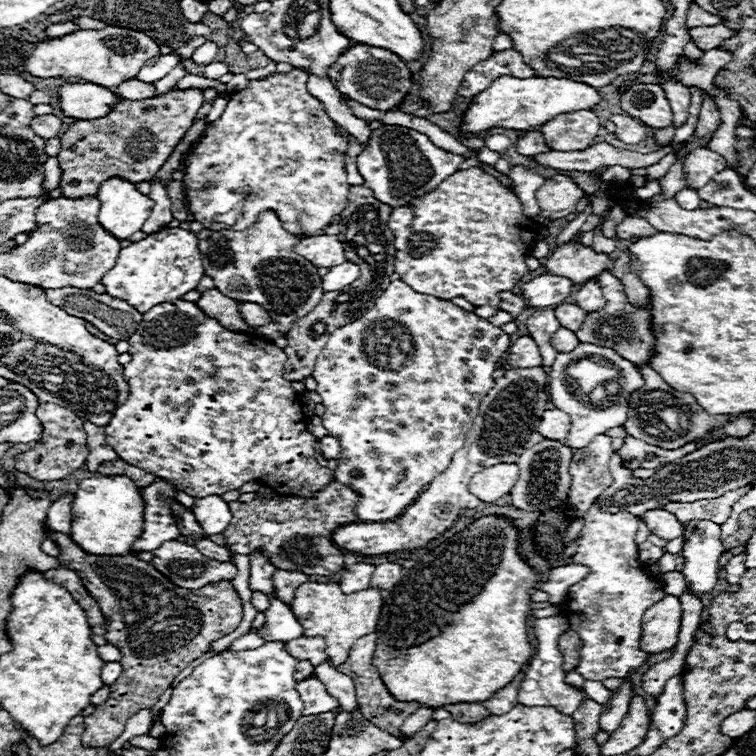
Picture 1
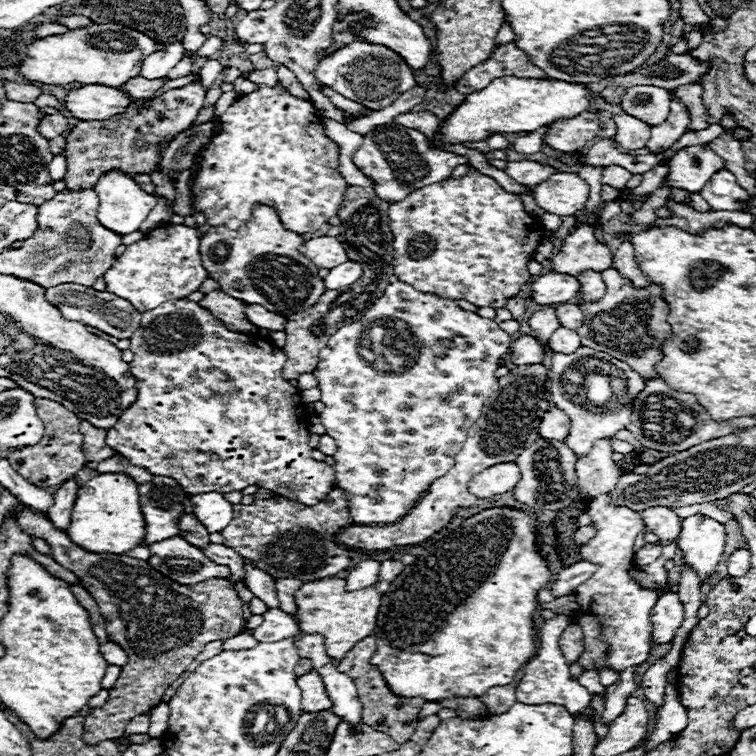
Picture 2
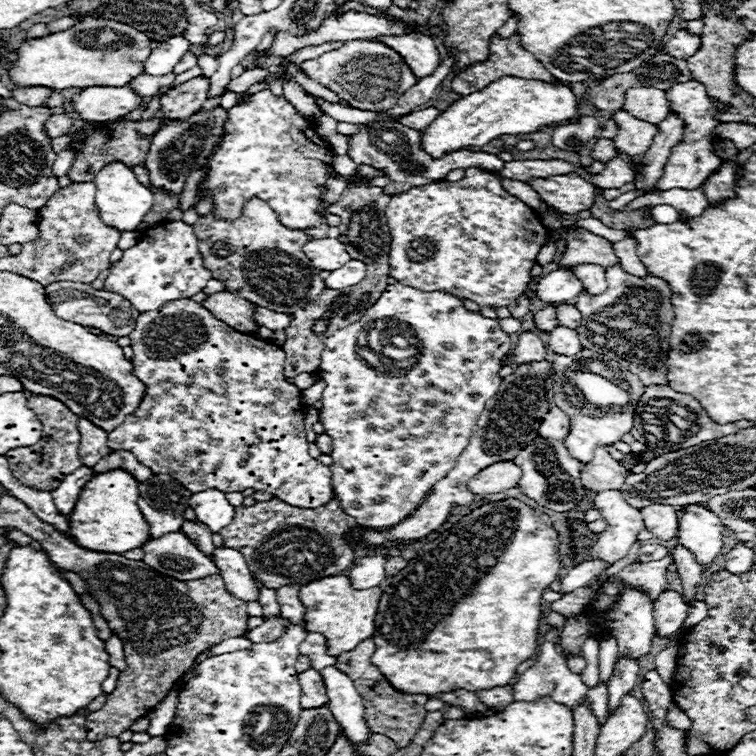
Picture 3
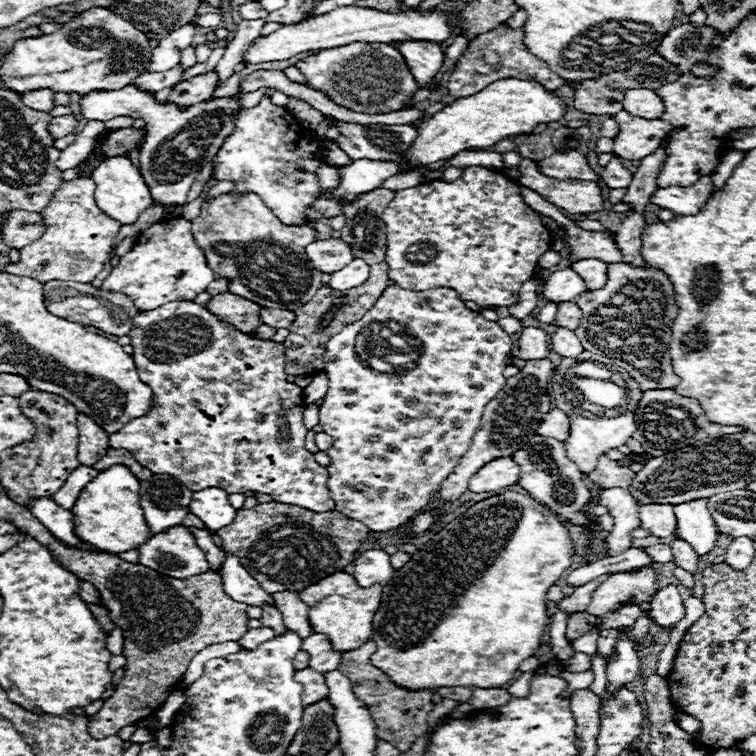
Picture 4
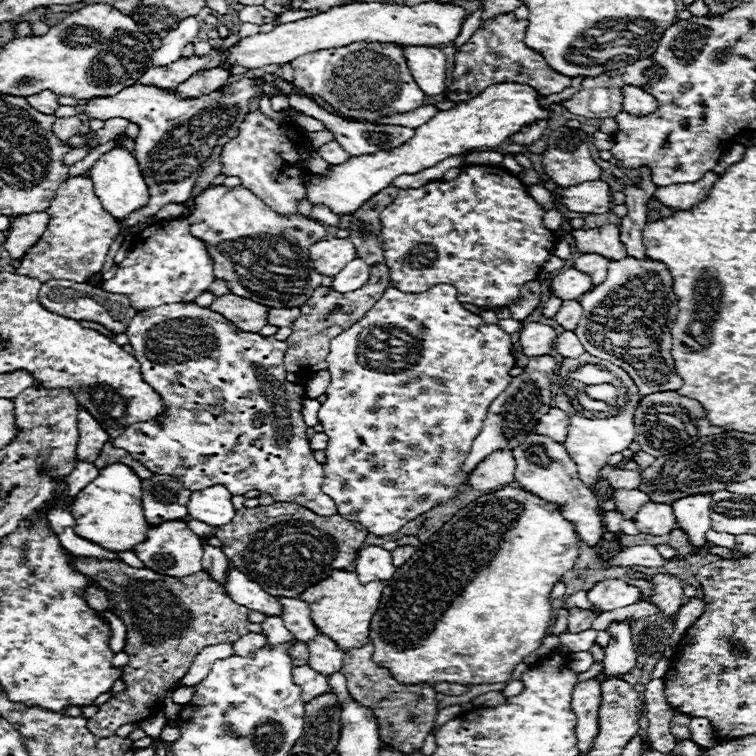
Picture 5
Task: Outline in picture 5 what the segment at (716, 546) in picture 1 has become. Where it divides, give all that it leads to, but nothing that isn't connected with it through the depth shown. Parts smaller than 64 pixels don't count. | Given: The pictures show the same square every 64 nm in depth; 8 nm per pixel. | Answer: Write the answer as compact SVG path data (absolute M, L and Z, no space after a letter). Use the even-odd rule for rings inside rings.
M694 494L682 500L672 502L672 510L676 514L678 528L682 528L688 536L688 542L702 550L708 546L706 532L710 526L710 494Z

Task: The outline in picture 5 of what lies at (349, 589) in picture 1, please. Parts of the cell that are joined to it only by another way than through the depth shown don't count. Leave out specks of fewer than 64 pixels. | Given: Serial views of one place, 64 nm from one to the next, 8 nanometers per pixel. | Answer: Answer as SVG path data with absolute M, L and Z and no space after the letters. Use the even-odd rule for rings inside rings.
M368 546L360 550L354 564L356 564L356 574L362 584L372 582L372 580L388 580L396 572L396 566L392 564L392 552L380 546Z

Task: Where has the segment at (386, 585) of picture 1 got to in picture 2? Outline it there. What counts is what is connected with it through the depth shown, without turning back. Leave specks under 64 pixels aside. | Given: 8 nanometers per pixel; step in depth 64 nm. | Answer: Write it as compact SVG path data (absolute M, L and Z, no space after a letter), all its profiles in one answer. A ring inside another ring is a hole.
M384 560L380 564L380 574L378 574L378 582L394 582L396 576L404 570L404 564L398 560Z

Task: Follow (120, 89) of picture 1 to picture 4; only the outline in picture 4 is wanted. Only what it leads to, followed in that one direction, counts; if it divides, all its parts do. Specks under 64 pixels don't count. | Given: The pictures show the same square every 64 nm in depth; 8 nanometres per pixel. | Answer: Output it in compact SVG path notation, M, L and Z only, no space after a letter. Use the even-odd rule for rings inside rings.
M178 66L172 70L166 70L166 72L144 72L132 84L140 90L148 90L150 94L154 94L154 92L160 92L164 88L172 88L174 84L178 84L182 72L184 70L180 70Z

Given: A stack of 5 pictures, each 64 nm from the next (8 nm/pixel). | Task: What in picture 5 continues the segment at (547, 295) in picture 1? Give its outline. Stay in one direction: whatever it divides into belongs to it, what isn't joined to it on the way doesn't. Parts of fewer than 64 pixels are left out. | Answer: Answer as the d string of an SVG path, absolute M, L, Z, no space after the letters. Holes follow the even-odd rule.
M568 268L550 280L550 294L558 296L560 300L578 300L592 288L592 282L586 274L578 272L576 268Z

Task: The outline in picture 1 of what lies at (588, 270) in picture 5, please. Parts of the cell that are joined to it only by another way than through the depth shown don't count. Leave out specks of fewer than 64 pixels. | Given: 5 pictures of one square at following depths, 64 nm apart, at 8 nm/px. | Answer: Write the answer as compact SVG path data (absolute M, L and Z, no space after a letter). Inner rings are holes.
M594 278L588 280L586 284L582 284L580 290L576 292L576 306L580 306L586 312L604 308L604 296L602 296L600 284Z

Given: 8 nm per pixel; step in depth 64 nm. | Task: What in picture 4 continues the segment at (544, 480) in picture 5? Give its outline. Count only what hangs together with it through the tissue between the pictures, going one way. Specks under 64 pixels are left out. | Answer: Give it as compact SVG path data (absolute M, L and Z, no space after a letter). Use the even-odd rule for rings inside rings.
M532 436L528 444L524 444L516 454L512 456L514 462L520 466L520 478L518 484L540 504L552 508L556 514L562 514L564 518L572 520L578 526L594 528L594 522L586 518L584 504L590 502L590 490L586 488L586 482L582 480L582 472L578 466L568 458L566 448L562 442L556 442L554 438L540 438Z

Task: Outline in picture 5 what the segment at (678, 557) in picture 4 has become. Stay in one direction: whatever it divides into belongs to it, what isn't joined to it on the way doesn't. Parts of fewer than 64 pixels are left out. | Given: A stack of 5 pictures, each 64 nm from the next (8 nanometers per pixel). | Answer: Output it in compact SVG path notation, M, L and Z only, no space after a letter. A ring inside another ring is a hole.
M676 528L676 530L672 530L672 534L670 534L670 542L668 542L674 550L676 550L676 554L680 556L680 558L686 558L686 556L692 556L692 546L690 546L690 542L686 540L686 534L680 530L680 528Z

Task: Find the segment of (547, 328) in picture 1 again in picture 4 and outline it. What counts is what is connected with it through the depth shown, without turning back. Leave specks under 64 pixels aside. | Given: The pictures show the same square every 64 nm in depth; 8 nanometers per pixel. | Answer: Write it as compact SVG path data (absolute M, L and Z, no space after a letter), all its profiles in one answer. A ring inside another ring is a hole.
M548 302L548 304L540 310L538 320L540 320L542 324L554 324L554 320L556 320L556 310L558 310L558 304L556 304L556 302Z

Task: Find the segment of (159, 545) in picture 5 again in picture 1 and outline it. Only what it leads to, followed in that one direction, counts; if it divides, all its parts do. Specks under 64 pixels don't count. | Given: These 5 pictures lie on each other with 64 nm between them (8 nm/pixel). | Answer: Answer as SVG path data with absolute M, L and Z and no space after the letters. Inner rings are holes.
M176 540L164 542L152 554L152 566L156 566L156 570L160 570L170 582L176 582L176 586L186 590L196 590L208 582L232 582L238 574L238 568L232 562L216 562L200 554L196 548Z

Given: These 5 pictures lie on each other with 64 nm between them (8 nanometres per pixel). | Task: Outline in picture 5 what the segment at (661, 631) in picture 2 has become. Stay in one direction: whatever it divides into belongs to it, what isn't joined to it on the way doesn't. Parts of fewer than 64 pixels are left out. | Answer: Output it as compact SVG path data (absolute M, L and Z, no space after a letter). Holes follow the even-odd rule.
M656 574L650 578L650 582L654 584L654 594L650 598L650 602L658 608L658 612L662 616L676 616L684 604L684 594L682 594L682 584L676 576L672 574Z

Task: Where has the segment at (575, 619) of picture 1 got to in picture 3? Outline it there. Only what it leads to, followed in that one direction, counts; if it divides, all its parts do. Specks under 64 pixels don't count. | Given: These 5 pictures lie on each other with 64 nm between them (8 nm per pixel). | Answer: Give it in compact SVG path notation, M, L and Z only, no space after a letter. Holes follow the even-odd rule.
M606 490L596 494L594 504L606 520L606 530L600 532L596 544L590 548L588 556L592 560L604 560L608 568L628 554L628 548L636 542L640 530L644 530L640 510L626 504L620 490ZM624 590L620 592L620 598L604 612L598 610L586 610L586 618L588 618L588 634L598 638L600 634L610 634L616 638L618 644L618 658L628 656L632 660L638 660L642 656L646 656L650 652L652 646L652 638L654 638L654 618L652 618L652 604L654 600L648 598L648 594L640 592L640 590Z

